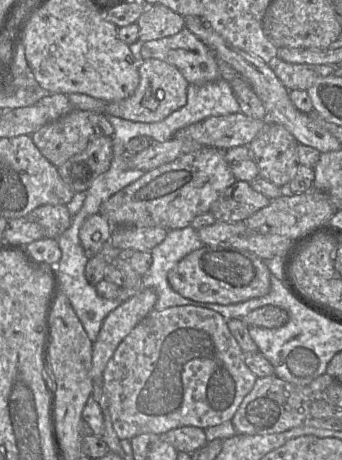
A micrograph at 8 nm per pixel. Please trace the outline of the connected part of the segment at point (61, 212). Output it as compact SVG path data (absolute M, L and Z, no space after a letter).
M62 204L39 206L25 217L42 227L44 237L55 239L58 239L72 222L72 215L67 205Z

